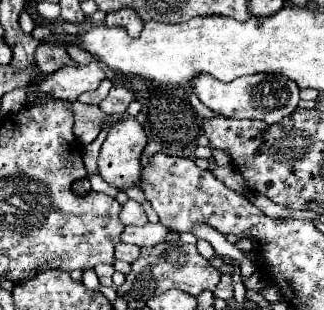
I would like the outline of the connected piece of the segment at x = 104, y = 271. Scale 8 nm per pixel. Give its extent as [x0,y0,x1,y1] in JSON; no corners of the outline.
[95,265,115,287]

